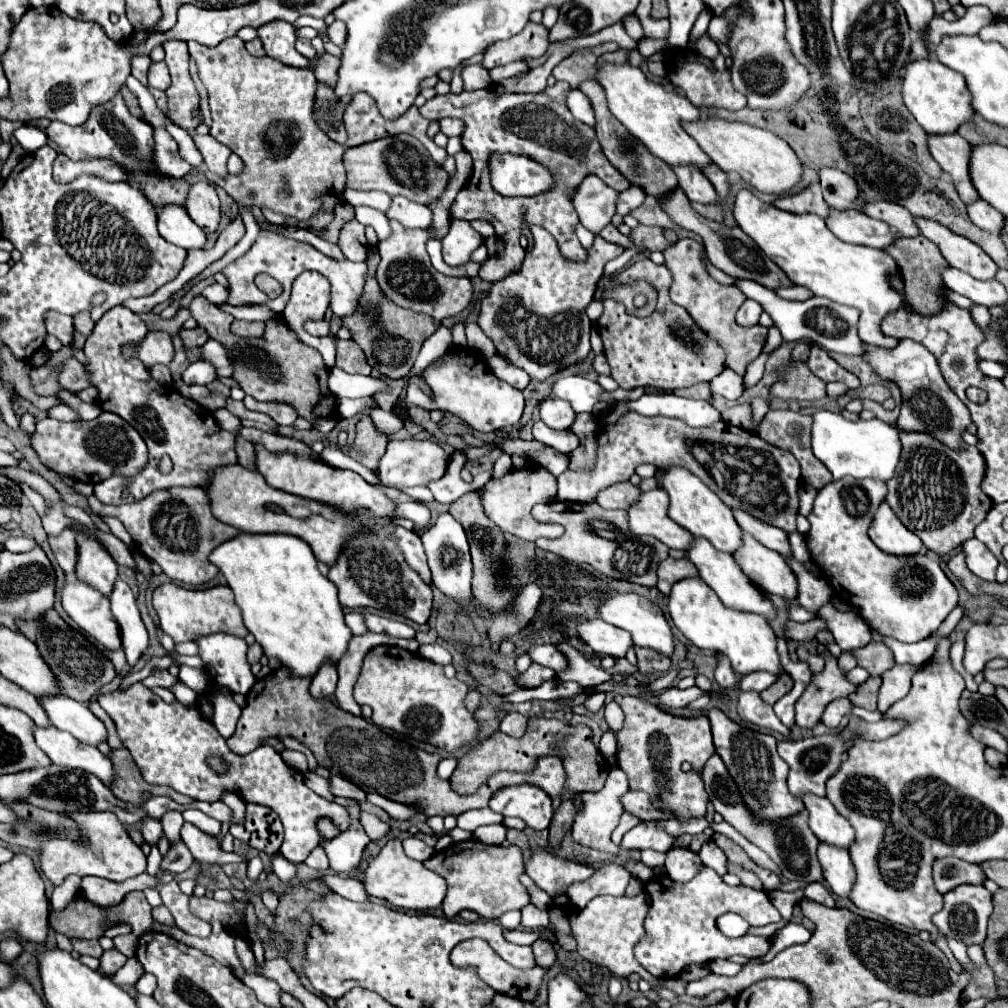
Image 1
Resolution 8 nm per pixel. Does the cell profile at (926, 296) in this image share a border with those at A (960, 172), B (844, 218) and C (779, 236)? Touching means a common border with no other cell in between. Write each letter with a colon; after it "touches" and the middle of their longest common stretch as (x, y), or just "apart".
A: apart
B: touches (891, 243)
C: touches (892, 258)

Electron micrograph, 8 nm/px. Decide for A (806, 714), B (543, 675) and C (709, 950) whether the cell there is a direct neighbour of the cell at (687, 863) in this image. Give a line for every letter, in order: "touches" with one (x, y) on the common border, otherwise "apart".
A: apart
B: apart
C: touches (681, 881)

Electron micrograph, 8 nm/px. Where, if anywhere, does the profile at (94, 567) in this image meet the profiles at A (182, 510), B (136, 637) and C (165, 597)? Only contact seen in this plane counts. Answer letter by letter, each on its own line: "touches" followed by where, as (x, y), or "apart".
A: apart
B: touches (112, 587)
C: apart

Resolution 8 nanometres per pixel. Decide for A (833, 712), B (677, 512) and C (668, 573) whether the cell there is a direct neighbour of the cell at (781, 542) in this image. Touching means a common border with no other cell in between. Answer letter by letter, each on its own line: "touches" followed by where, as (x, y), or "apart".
A: apart
B: touches (736, 521)
C: apart

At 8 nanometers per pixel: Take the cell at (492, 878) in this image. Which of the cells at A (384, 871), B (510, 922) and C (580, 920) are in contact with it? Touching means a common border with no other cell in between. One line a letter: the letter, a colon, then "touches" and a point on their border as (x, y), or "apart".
A: touches (442, 877)
B: touches (508, 911)
C: apart

